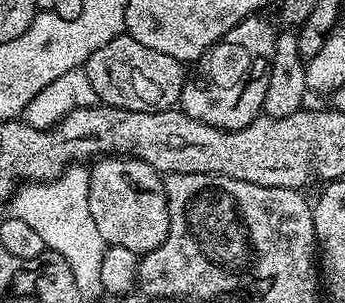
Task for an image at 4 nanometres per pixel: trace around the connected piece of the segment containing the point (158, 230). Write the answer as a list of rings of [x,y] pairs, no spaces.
[[[102,156],[89,168],[89,205],[106,245],[144,254],[167,238],[169,211],[162,173],[134,156]]]

